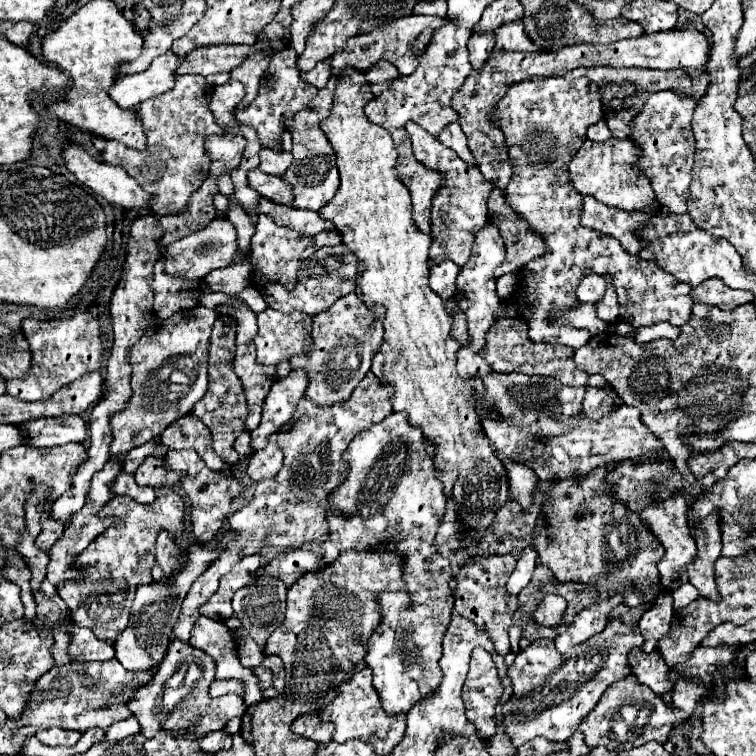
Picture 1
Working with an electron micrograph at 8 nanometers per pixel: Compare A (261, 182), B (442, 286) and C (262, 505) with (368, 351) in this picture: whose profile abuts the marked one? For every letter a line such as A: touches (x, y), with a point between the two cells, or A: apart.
A: apart
B: apart
C: touches (338, 401)

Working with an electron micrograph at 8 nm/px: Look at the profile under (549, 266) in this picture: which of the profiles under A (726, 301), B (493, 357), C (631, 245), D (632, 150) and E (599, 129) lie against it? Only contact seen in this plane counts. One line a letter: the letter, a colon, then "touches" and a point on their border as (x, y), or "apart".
A: touches (692, 297)
B: touches (546, 342)
C: touches (603, 233)
D: touches (567, 170)
E: touches (592, 125)

